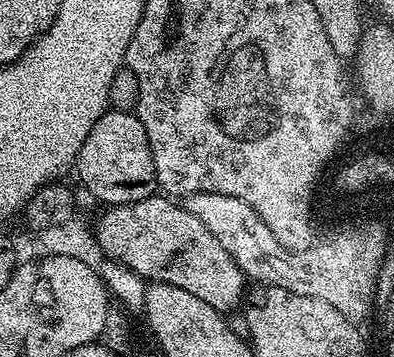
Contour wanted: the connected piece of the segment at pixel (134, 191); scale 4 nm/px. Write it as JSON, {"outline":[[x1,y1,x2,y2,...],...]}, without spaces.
{"outline":[[106,110,91,126,91,134,79,146,75,173,81,181,80,187,85,188,102,205,130,204,154,195,158,191,157,174,151,146,147,142,147,130,143,130,143,122,133,112]]}

